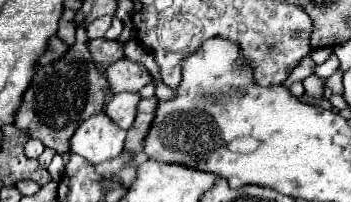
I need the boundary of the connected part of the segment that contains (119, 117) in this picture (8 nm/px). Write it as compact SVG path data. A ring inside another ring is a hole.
M121 92L121 94L115 94L109 102L107 102L107 108L105 112L109 114L109 118L123 130L129 130L133 120L135 120L135 108L139 104L141 96L139 94L133 94L133 92Z

